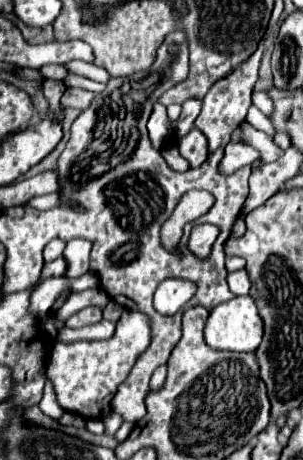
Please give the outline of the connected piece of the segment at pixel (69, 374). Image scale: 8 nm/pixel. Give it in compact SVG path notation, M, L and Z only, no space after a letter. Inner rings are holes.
M124 311L116 323L114 335L106 341L78 341L56 343L48 357L46 375L54 385L58 405L64 411L76 413L84 419L104 419L112 413L110 401L118 391L118 385L130 375L136 359L148 349L152 337L150 319L146 313Z

